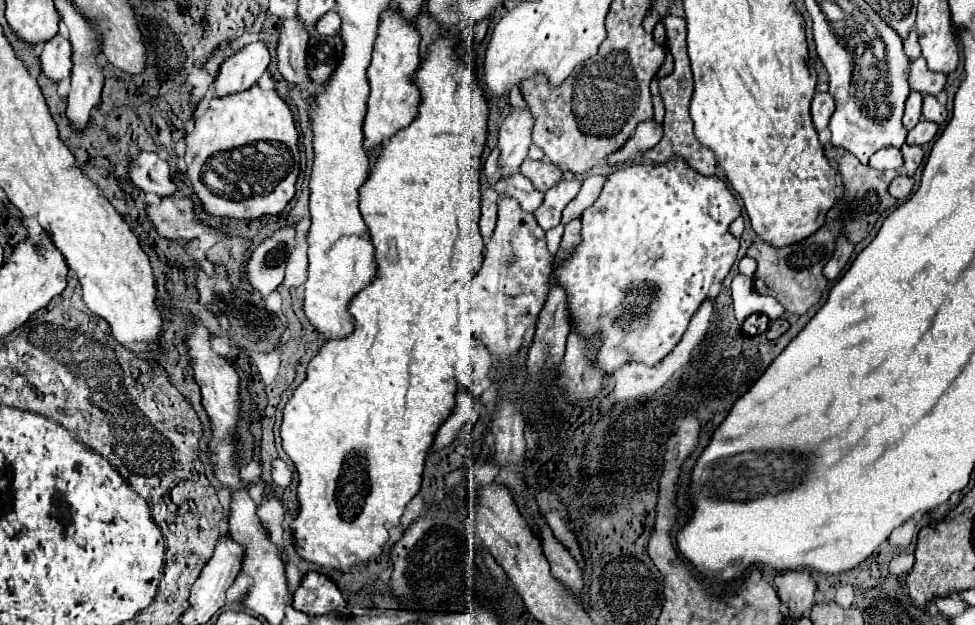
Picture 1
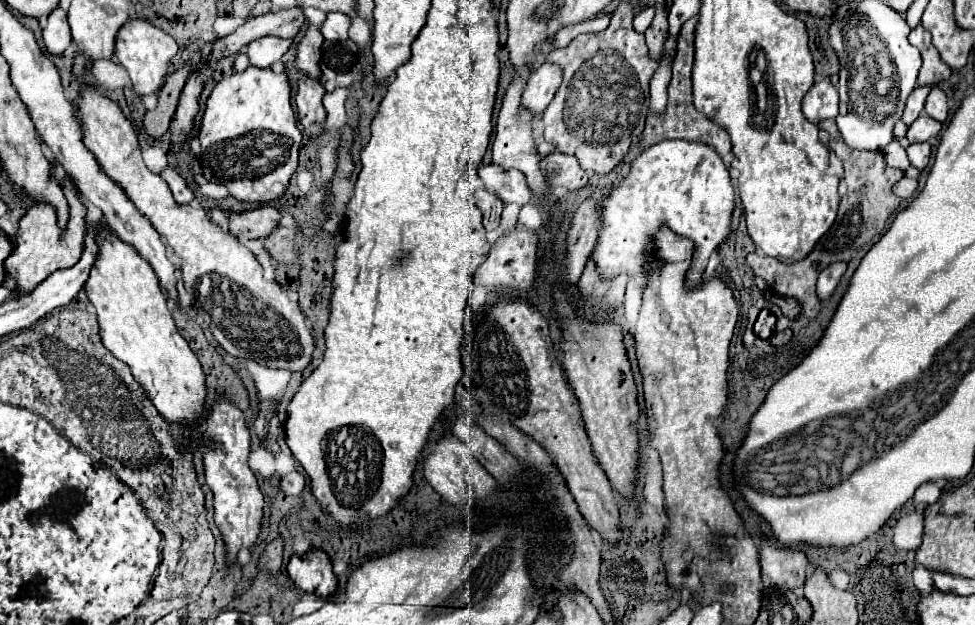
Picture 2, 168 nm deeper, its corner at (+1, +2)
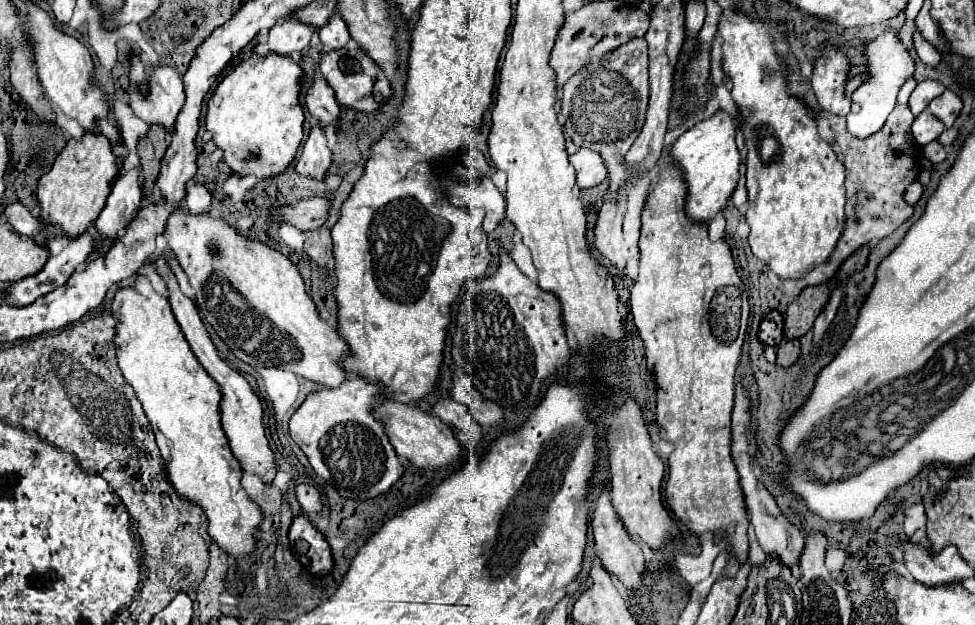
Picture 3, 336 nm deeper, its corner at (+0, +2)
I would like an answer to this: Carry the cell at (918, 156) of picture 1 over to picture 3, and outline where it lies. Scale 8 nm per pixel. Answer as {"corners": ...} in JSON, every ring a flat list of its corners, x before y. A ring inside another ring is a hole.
{"corners":[[940,141,928,143,928,145,924,147,924,155,926,155,926,159,930,159,932,163,942,163,942,161,946,159,946,151,944,151,944,147,940,145]]}

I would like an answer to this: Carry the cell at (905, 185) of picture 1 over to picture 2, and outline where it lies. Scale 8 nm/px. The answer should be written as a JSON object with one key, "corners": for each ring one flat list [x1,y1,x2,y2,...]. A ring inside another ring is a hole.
{"corners":[[903,177,899,179,895,185,893,185,893,193,901,199,907,199,913,195,913,191,917,189,917,179,911,179,911,177]]}

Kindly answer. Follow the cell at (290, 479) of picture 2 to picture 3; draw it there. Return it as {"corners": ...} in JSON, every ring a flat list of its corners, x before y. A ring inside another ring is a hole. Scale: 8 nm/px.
{"corners":[[298,485,296,495,298,495,298,501,300,501,304,513,320,513,322,511,322,497,320,497,316,487]]}

